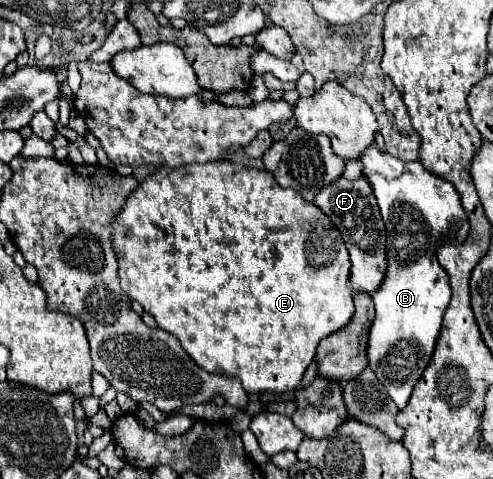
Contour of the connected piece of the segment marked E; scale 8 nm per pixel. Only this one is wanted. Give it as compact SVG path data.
M228 160L210 162L210 164L190 164L178 168L158 168L138 188L126 198L120 212L114 216L114 232L112 232L112 250L118 256L120 264L120 286L122 290L142 304L142 308L154 316L158 328L174 334L188 356L206 372L236 376L242 382L246 392L288 392L294 390L308 364L314 360L316 346L326 334L332 334L346 326L354 314L352 292L348 288L350 274L350 258L348 250L340 238L340 232L334 228L330 218L322 214L312 202L300 198L298 192L280 188L274 176L266 170L258 170L252 166L234 164Z

